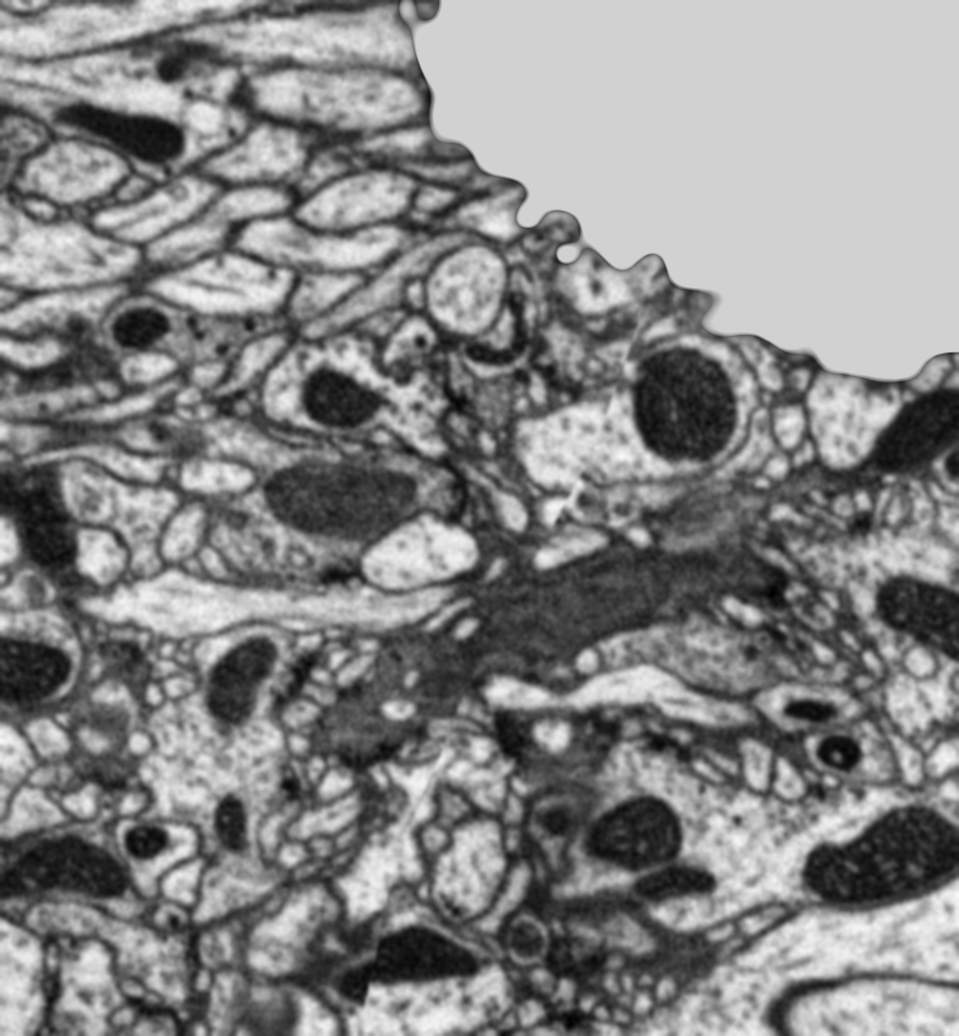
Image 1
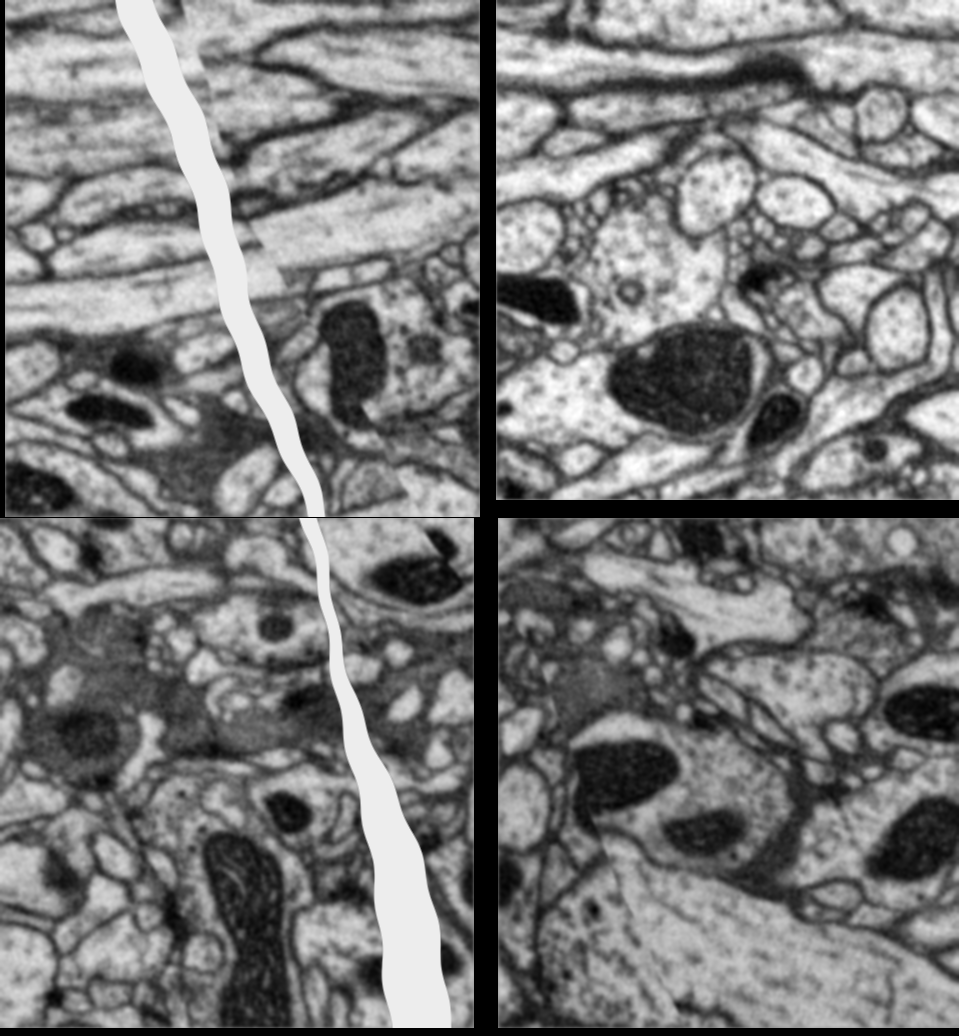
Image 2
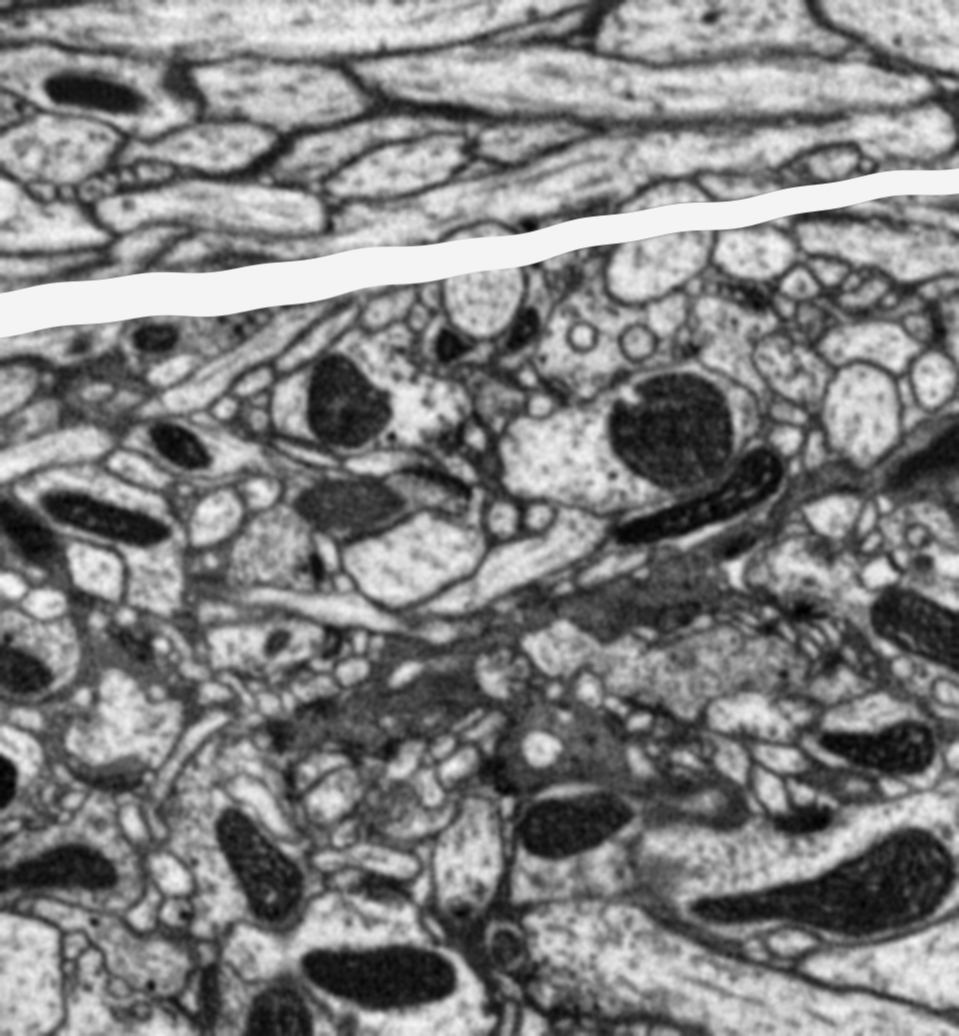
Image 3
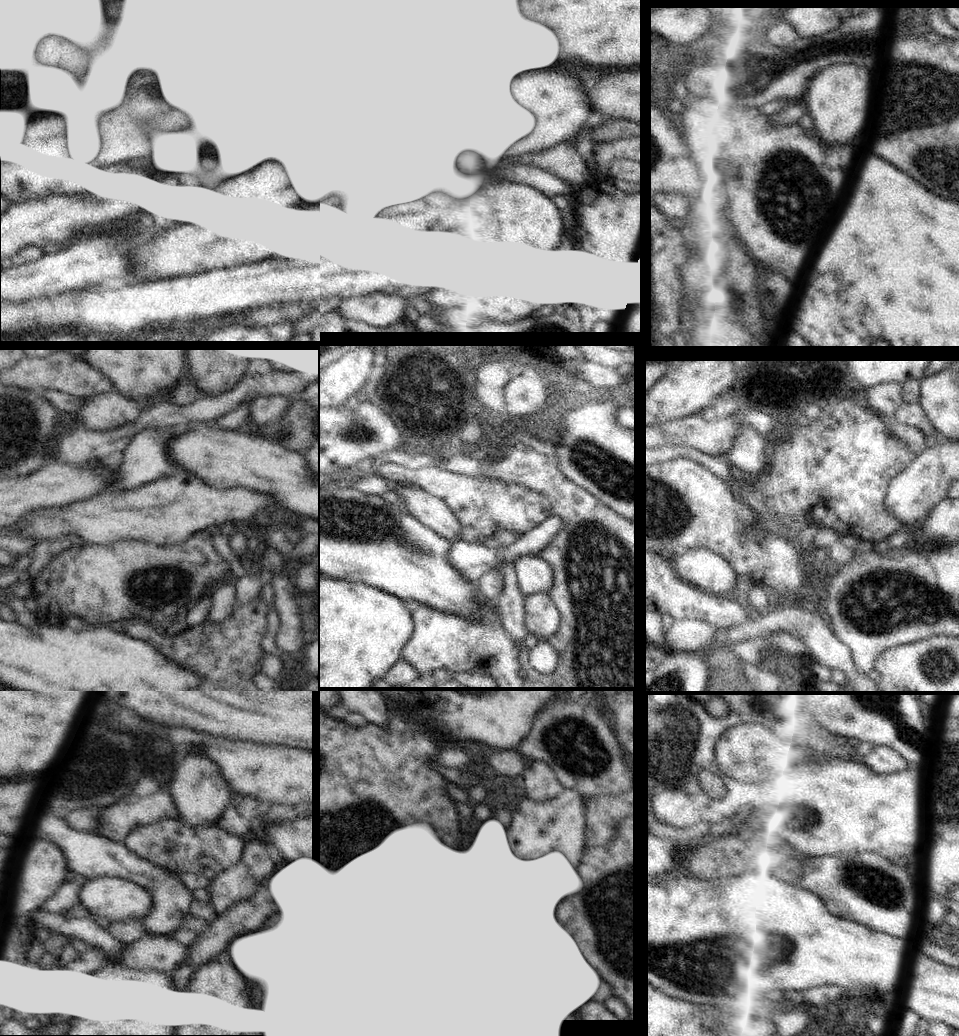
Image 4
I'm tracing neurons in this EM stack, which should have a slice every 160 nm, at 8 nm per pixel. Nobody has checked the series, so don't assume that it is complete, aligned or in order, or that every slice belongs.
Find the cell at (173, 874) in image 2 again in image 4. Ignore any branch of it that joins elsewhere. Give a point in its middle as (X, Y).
(535, 575)

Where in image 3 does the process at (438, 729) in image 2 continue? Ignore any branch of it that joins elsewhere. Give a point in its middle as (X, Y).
(431, 794)

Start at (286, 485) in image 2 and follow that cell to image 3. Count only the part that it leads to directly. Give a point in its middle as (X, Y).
(262, 493)

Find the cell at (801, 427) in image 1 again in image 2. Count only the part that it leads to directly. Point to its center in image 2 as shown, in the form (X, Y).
(807, 375)

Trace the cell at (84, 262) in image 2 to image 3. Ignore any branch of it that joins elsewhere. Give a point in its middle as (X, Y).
(235, 208)

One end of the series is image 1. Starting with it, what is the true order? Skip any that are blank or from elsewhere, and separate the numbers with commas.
1, 3, 2, 4

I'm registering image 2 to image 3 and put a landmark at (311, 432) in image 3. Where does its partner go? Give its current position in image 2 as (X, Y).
(330, 416)

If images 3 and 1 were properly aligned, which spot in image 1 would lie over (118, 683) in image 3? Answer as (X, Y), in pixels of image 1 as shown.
(111, 678)

